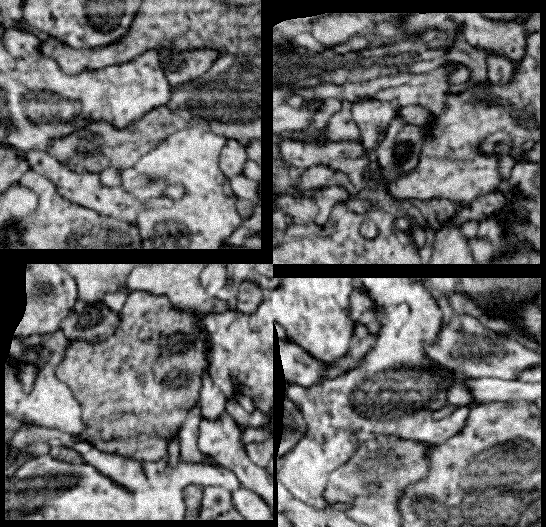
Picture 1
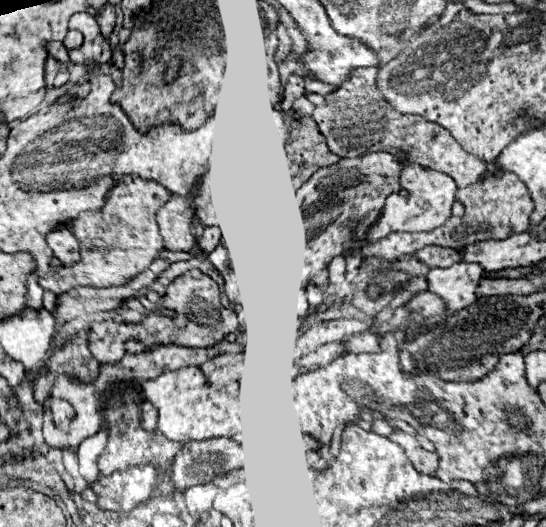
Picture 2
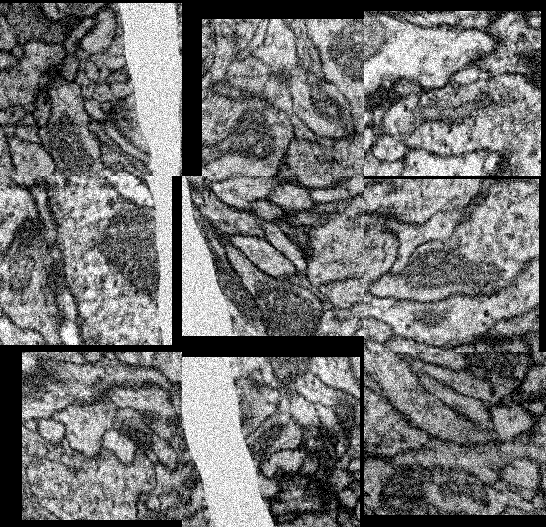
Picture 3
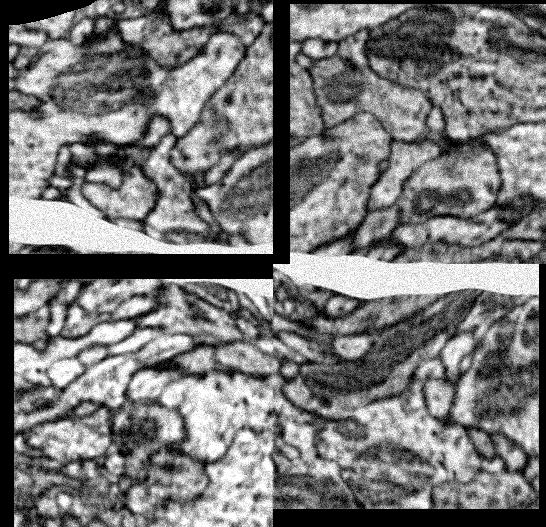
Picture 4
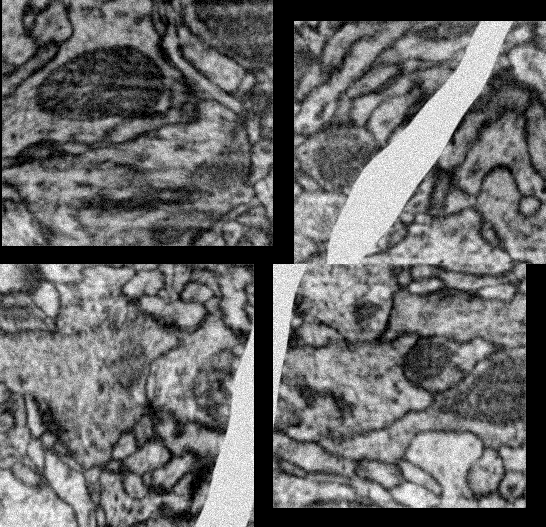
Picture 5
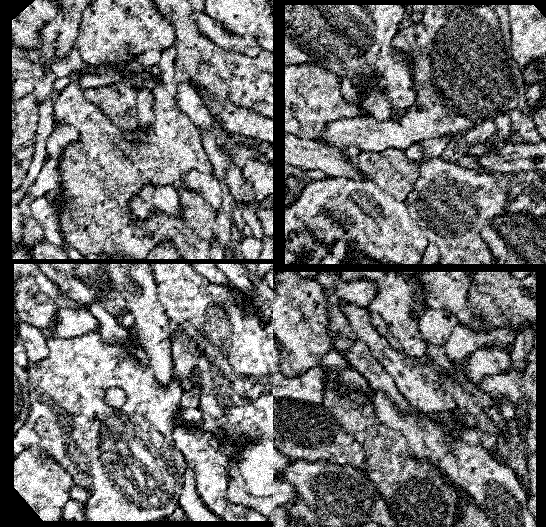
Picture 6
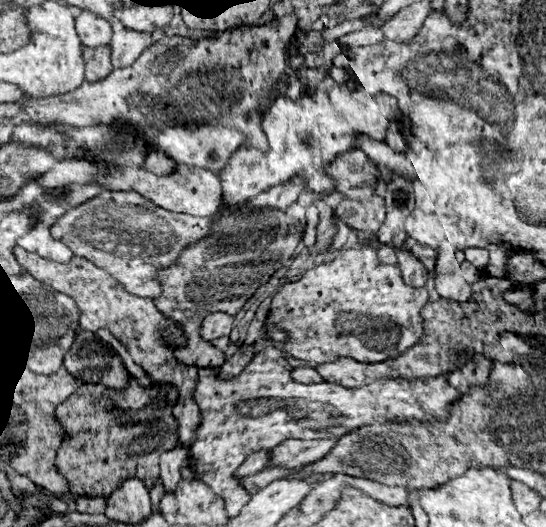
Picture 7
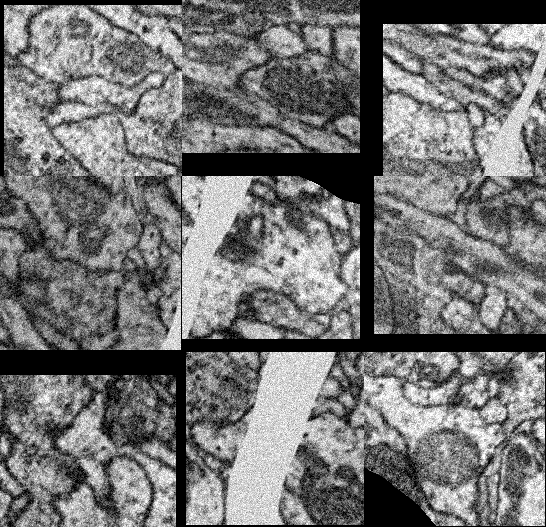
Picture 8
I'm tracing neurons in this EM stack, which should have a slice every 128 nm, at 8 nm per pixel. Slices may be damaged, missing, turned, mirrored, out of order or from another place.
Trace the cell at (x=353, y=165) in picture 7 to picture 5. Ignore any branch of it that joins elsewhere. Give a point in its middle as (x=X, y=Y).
(x=262, y=157)

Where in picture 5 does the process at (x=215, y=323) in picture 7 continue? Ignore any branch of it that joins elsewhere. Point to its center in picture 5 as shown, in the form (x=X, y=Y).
(x=147, y=283)

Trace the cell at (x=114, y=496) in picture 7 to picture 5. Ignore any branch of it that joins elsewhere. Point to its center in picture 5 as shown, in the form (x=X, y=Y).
(x=73, y=487)

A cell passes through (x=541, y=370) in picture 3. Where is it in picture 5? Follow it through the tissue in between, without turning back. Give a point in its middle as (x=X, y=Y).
(x=445, y=456)

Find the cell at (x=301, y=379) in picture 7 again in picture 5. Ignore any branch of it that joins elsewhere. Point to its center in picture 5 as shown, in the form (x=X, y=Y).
(x=234, y=278)

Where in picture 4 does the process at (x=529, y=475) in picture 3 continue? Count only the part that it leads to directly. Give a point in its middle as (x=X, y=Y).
(x=514, y=459)

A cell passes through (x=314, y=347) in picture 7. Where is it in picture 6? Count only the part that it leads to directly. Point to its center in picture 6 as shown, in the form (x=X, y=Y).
(x=297, y=321)

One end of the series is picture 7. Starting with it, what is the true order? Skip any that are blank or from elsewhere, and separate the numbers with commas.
7, 1, 5, 6, 2, 4, 8, 3

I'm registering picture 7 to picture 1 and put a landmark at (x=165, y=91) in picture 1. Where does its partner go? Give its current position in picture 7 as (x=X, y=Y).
(x=457, y=414)

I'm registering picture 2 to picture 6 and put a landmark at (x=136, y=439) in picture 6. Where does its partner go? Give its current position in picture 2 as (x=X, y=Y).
(x=427, y=514)

